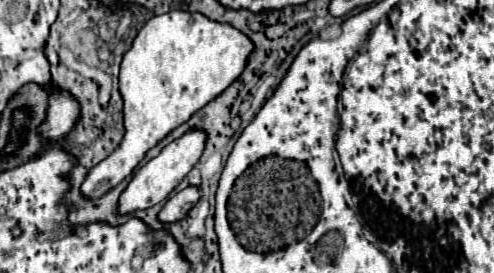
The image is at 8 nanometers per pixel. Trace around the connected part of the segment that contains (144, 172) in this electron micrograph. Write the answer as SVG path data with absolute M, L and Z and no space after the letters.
M190 130L184 136L180 136L178 140L170 142L156 158L152 158L148 164L144 164L132 176L130 184L120 194L116 212L120 216L128 216L136 210L148 210L150 206L164 202L170 196L170 192L174 192L174 188L184 180L184 176L198 164L200 156L202 156L202 150L204 150L204 142L206 142L206 136L202 136L202 132L198 132L198 130Z

